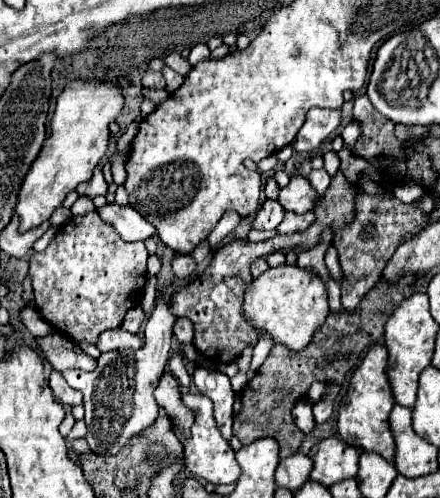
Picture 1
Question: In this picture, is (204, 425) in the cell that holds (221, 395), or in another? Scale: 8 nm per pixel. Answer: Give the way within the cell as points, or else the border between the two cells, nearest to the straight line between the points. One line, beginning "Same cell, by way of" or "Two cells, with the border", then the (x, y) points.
Two cells, with the border (198, 392), (211, 399), (218, 429), (222, 437), (228, 441)

